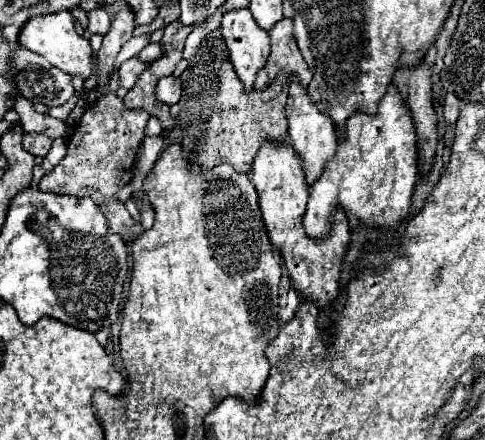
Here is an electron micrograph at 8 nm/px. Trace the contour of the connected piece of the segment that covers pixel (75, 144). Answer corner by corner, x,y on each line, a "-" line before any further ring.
115,92
101,96
87,108
81,122
75,126
67,142
67,156
51,174
41,178
39,190
89,196
95,204
99,204
101,212
105,214
109,232
121,234
123,240
131,244
137,236
143,234
143,226
131,218
125,204
115,200
115,194
131,182
133,164
137,158
137,150
145,138
147,120
149,112
127,108
123,104
123,98
119,98

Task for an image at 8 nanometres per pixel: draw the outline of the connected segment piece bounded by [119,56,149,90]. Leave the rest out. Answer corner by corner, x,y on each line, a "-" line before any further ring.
135,56
135,58
131,58
131,60
127,60
125,64
121,64
121,70
119,70
121,86
123,86
123,88
127,88
127,90
131,90
131,88
133,88
133,84
137,82
139,74
141,74
147,66
149,66
149,64
147,64
147,62
143,62
143,60
139,60
137,56

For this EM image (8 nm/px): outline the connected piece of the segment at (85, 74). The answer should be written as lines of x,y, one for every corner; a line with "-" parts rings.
57,12
53,16
39,16
29,20
29,24
25,24
25,28
21,30
19,42
21,46
29,48
35,54
41,54
43,58
47,58
55,68
71,74
71,76
81,76
83,80
89,80
93,74
93,50
87,38
79,36
75,32
75,18
71,16
71,12

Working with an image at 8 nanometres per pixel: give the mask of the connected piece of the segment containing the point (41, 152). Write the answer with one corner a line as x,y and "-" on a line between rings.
25,134
23,136
23,148
33,156
45,158
49,148
51,148
51,140
45,134

